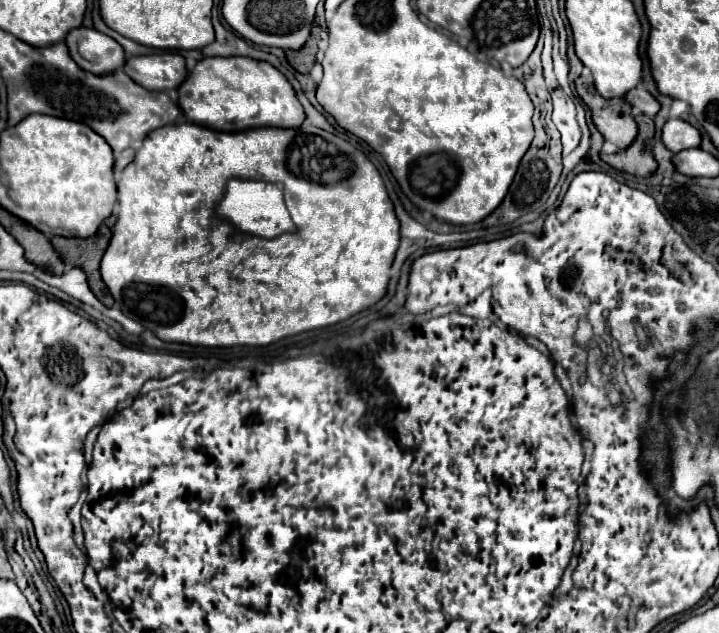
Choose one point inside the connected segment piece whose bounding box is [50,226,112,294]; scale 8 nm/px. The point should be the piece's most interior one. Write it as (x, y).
(85, 252)

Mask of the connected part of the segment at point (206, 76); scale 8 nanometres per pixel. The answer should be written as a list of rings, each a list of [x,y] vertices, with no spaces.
[[[240,56],[202,58],[180,84],[178,106],[190,122],[222,132],[258,126],[296,128],[296,124],[304,122],[302,104],[284,74],[268,62]]]

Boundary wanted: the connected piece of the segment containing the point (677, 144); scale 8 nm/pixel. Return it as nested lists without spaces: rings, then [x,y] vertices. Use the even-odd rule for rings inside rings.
[[[670,118],[662,126],[662,142],[670,152],[696,148],[700,146],[700,132],[684,120]]]

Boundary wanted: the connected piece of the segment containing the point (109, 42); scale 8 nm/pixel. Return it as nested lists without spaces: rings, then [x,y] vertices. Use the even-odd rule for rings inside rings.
[[[86,26],[72,28],[66,34],[66,46],[72,60],[92,74],[114,72],[120,68],[120,60],[124,60],[124,50],[116,40]]]

